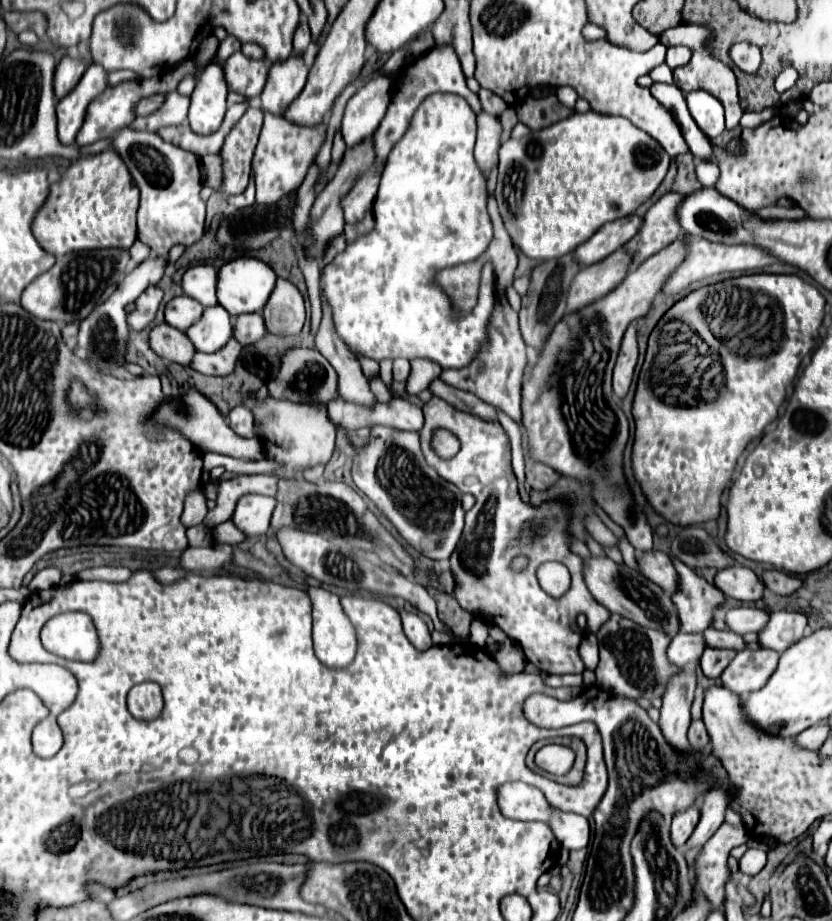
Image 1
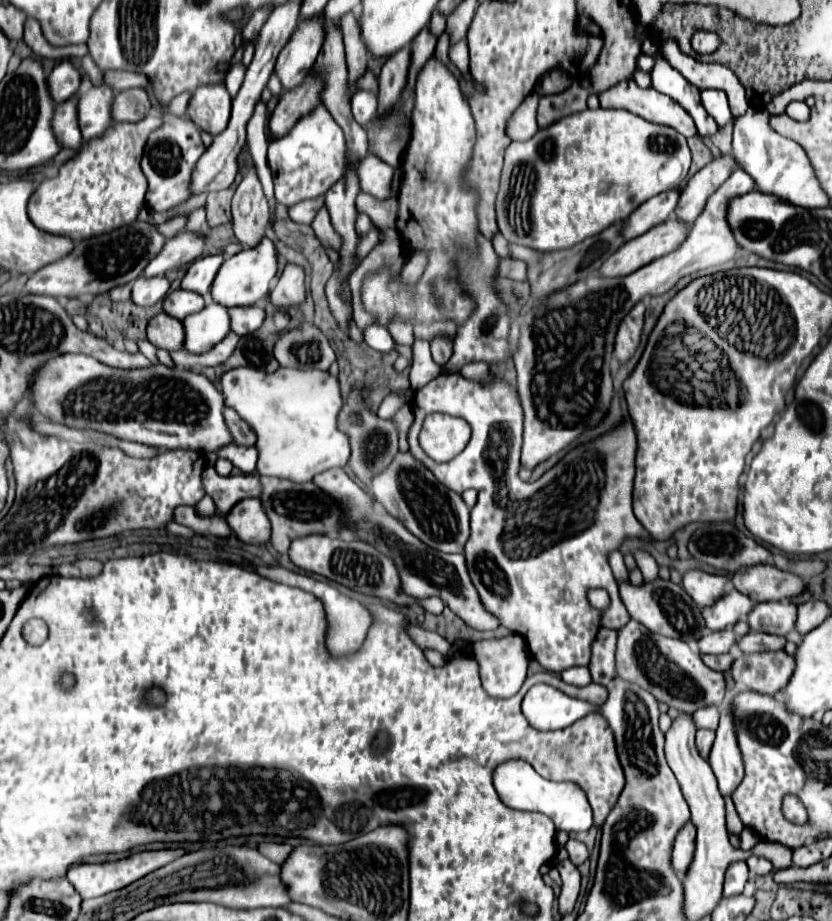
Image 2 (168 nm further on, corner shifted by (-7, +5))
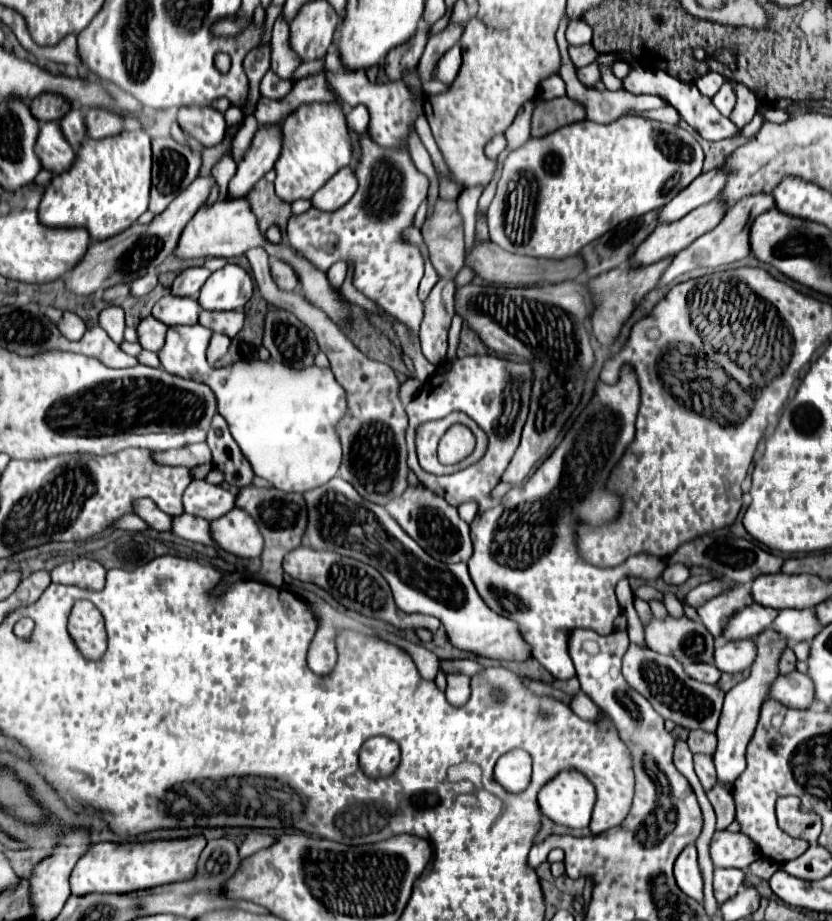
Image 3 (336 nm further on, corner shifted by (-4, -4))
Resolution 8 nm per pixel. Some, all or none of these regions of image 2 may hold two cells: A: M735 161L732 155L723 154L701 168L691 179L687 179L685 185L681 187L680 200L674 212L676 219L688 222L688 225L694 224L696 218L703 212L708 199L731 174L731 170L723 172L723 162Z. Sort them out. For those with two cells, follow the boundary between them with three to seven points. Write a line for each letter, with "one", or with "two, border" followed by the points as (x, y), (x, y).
A: one

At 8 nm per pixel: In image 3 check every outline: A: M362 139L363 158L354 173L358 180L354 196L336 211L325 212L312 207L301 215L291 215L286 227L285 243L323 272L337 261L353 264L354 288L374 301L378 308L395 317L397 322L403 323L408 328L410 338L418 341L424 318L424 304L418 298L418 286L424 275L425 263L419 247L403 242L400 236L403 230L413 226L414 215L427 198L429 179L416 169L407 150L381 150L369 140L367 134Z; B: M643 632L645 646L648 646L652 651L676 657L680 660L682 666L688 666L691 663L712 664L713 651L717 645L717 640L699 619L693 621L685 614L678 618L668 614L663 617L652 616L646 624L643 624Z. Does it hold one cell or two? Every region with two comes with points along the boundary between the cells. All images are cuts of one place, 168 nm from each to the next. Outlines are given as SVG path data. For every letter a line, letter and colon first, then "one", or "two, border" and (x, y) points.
A: one
B: one

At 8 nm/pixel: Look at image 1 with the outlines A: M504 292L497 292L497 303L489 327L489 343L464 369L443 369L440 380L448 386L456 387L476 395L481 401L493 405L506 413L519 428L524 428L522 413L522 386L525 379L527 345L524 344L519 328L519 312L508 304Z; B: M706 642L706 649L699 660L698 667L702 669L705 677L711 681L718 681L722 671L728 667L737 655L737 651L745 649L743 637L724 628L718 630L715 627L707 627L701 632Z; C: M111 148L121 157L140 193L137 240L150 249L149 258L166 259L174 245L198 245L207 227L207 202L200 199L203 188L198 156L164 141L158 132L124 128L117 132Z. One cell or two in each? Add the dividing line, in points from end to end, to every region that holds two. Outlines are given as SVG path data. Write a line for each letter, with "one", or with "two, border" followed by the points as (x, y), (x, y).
A: one
B: two, border (707, 646), (731, 648), (736, 652)
C: one

